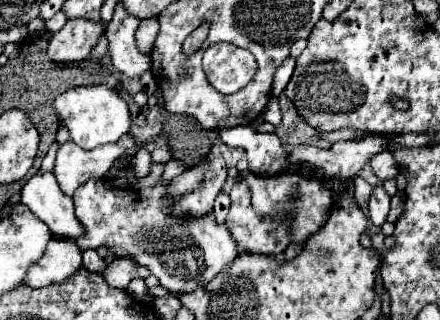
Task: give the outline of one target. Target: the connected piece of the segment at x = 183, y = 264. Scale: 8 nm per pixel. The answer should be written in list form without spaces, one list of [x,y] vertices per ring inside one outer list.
[[[153,165],[151,173],[145,179],[135,179],[133,173],[118,173],[114,177],[101,177],[89,179],[85,185],[81,185],[75,191],[75,213],[81,225],[85,227],[85,235],[77,239],[77,245],[85,251],[89,247],[97,249],[99,245],[105,245],[113,249],[115,257],[135,257],[139,265],[145,265],[151,269],[151,273],[159,279],[159,283],[169,293],[191,293],[199,289],[199,285],[207,285],[215,275],[219,275],[231,261],[237,257],[237,245],[231,239],[225,225],[217,225],[213,215],[207,215],[203,219],[191,219],[191,221],[177,221],[171,217],[169,205],[165,203],[165,189],[167,183],[161,183],[163,165]]]

